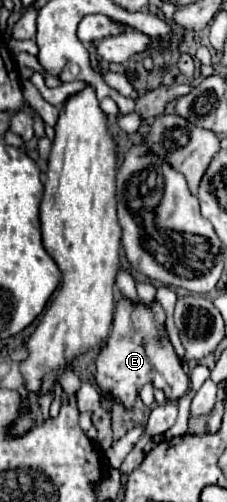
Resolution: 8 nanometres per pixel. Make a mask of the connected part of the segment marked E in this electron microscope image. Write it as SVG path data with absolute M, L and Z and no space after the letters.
M126 300L118 302L114 314L114 326L108 338L106 348L100 352L96 360L96 384L104 388L104 392L118 398L126 408L132 408L136 400L136 392L146 384L152 382L156 388L164 390L170 402L178 402L190 390L190 378L184 372L164 326L164 310L158 302L152 306L130 304Z

